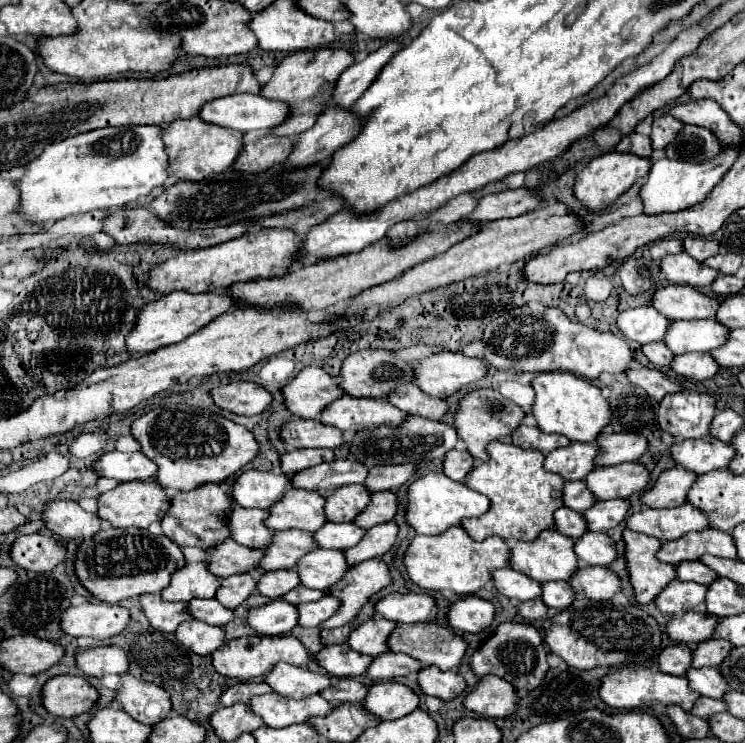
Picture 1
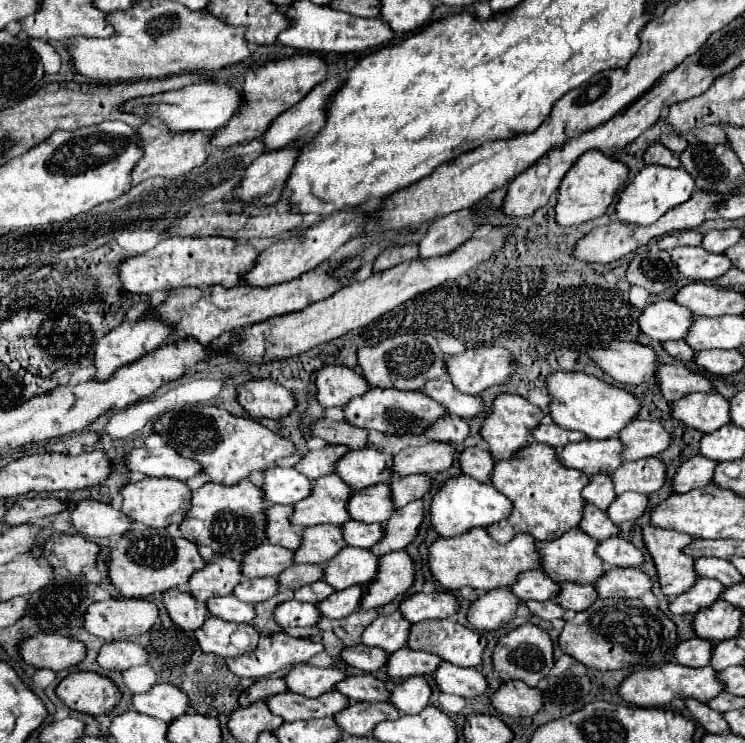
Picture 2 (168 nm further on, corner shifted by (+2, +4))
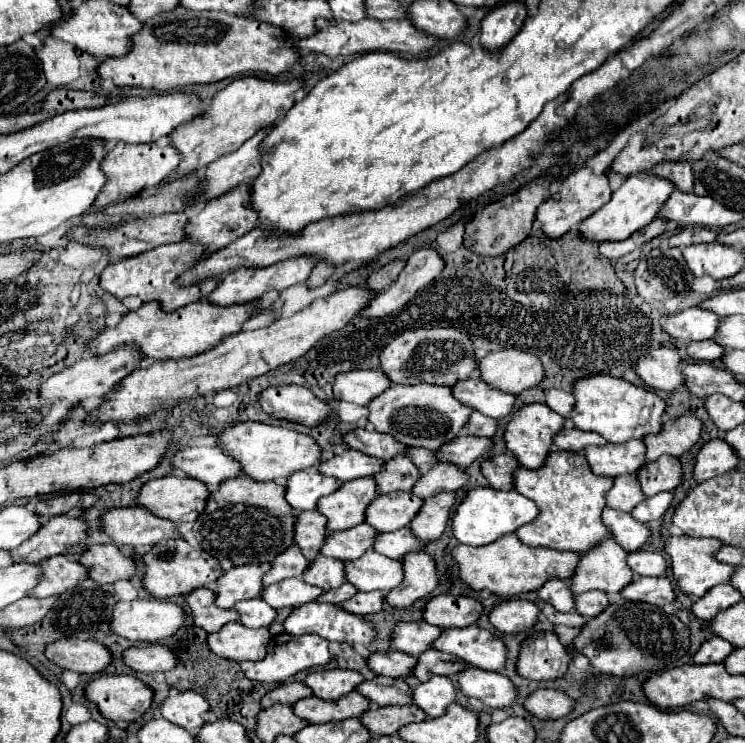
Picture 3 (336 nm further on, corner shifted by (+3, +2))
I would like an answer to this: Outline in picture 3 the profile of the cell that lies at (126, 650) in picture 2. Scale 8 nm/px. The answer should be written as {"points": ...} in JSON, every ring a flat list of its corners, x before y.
{"points":[[146,643,142,647,130,647,124,651,124,663,138,673,170,671,178,665,178,657,160,643]]}

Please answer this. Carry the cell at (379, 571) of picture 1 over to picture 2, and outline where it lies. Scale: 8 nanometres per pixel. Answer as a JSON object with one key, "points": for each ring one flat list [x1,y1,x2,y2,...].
{"points":[[405,551,381,555,377,571,367,585,361,585,363,599,359,609,381,607,413,585,413,561]]}

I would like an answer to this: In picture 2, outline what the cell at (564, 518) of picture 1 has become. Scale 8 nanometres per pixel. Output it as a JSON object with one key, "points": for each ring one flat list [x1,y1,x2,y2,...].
{"points":[[587,503,585,509,583,509,583,519,581,519,581,525,579,525,581,531,585,531,587,535,595,537,597,541,603,541,611,535,617,535,617,527,609,521,607,513,605,511,599,511,595,505]]}

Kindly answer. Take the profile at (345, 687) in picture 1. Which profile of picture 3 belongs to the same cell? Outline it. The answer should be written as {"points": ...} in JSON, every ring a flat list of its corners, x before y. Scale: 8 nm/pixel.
{"points":[[376,677,372,681,364,681,362,685,358,685,356,691,380,707,410,705,412,703,412,689,402,679]]}

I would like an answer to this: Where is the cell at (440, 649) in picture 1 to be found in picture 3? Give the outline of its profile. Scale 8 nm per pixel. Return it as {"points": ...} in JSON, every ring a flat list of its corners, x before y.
{"points":[[478,625,446,629,434,643,434,649,456,655,458,659,486,671,502,671,508,653,502,637]]}

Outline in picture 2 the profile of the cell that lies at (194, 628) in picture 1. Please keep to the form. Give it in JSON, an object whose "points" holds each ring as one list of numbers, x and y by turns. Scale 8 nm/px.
{"points":[[207,617,203,627,195,631,199,647,221,657,237,657,255,649,255,641,259,641,259,635,261,633,247,623,229,623,219,617]]}

